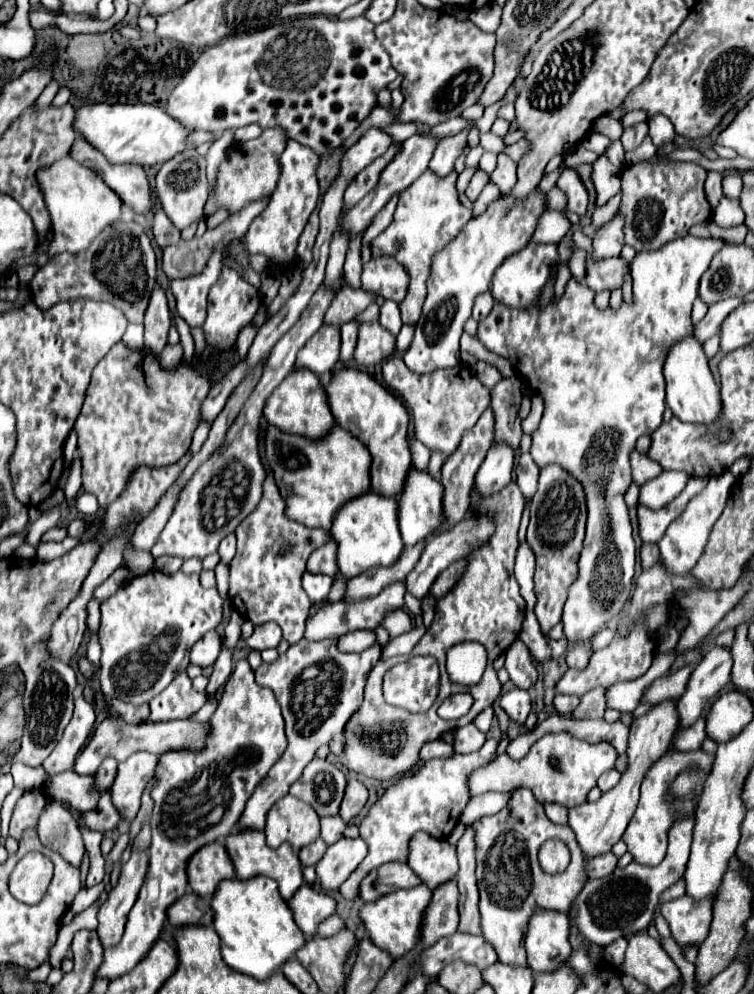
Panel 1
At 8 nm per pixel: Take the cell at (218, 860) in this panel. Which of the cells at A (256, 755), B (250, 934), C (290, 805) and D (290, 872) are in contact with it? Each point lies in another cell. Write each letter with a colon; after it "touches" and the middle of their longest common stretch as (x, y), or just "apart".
A: touches (192, 857)
B: touches (220, 883)
C: apart
D: touches (230, 858)

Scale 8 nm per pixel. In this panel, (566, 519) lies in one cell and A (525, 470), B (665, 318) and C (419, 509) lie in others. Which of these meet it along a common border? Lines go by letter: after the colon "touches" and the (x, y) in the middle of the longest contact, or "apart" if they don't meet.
A: touches (536, 485)
B: touches (585, 526)
C: apart

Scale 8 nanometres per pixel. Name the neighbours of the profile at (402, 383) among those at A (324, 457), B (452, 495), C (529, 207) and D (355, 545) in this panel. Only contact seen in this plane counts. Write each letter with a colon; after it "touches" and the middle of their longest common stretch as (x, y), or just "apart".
A: apart
B: touches (466, 429)
C: touches (426, 373)
D: apart

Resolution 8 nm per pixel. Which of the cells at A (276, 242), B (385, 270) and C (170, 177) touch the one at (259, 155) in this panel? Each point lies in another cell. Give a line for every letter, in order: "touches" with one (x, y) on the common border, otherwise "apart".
A: touches (280, 167)
B: apart
C: touches (205, 202)

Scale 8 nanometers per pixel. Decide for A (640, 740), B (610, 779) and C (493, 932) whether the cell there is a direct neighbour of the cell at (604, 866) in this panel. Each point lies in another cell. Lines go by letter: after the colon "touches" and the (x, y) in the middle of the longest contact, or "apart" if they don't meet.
A: touches (598, 854)
B: apart
C: touches (584, 868)

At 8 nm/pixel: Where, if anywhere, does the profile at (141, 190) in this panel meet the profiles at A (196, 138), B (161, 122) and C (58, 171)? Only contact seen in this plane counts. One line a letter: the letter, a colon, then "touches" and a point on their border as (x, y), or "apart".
A: apart
B: touches (105, 156)
C: touches (100, 178)

